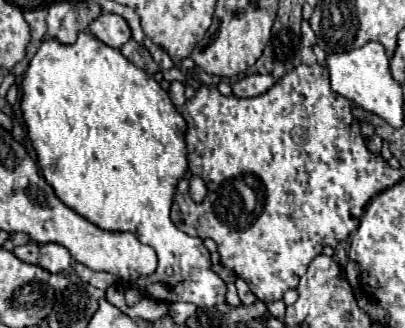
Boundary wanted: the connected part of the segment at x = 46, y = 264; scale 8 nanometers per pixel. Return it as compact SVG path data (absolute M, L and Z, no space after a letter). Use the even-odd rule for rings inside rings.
M46 243L40 245L40 261L38 265L50 273L62 273L68 271L72 265L72 257L66 247L56 245L56 243Z

